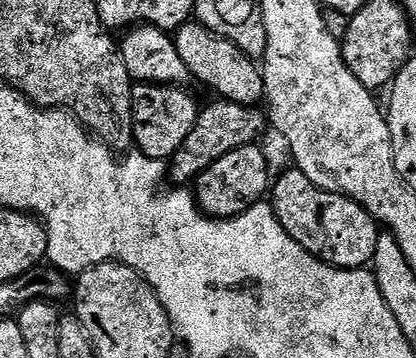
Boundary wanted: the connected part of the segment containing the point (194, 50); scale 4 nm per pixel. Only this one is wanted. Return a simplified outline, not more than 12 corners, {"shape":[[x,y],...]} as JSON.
{"shape":[[199,23],[175,30],[182,63],[217,98],[256,107],[261,66]]}

